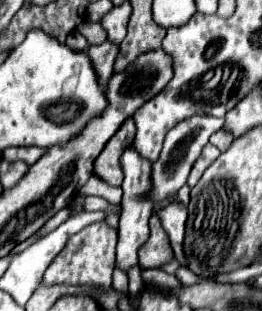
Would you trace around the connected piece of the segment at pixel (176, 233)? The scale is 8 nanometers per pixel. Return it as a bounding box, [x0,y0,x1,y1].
[158,203,188,267]

